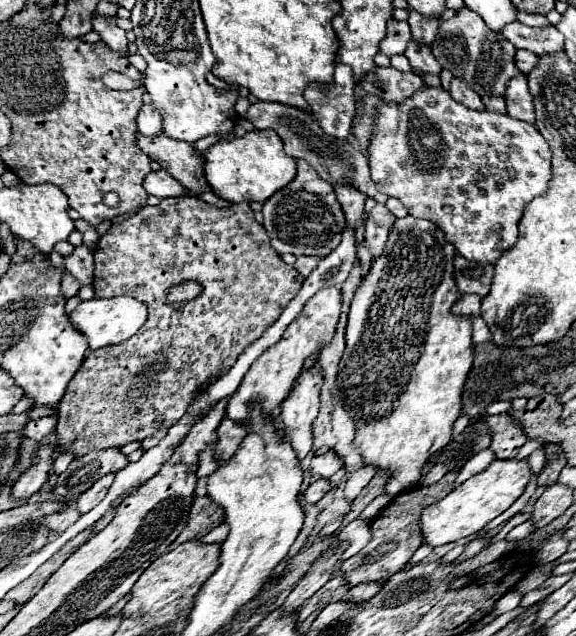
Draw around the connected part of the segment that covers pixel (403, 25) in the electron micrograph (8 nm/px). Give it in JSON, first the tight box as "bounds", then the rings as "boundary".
{"bounds":[379,20,411,56],"boundary":[[[389,20],[387,22],[387,36],[379,44],[379,52],[385,56],[397,56],[407,50],[407,44],[411,40],[411,30],[407,22]]]}

